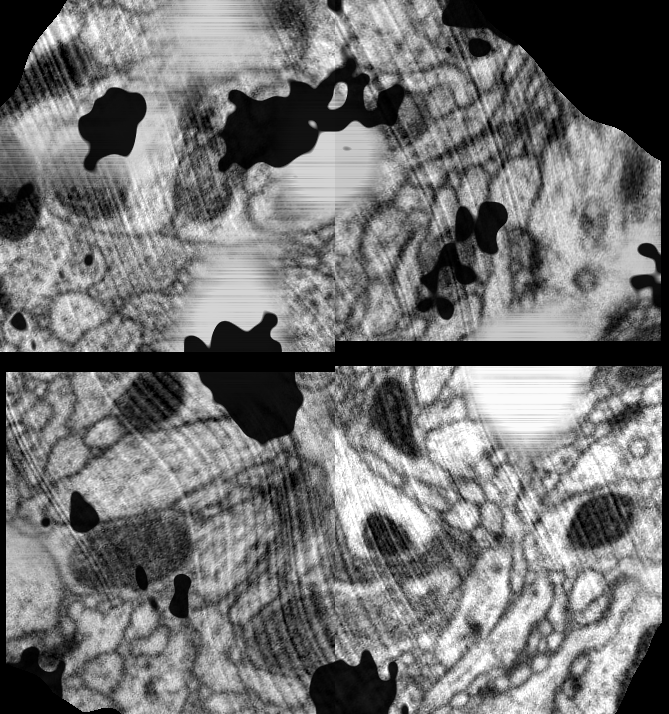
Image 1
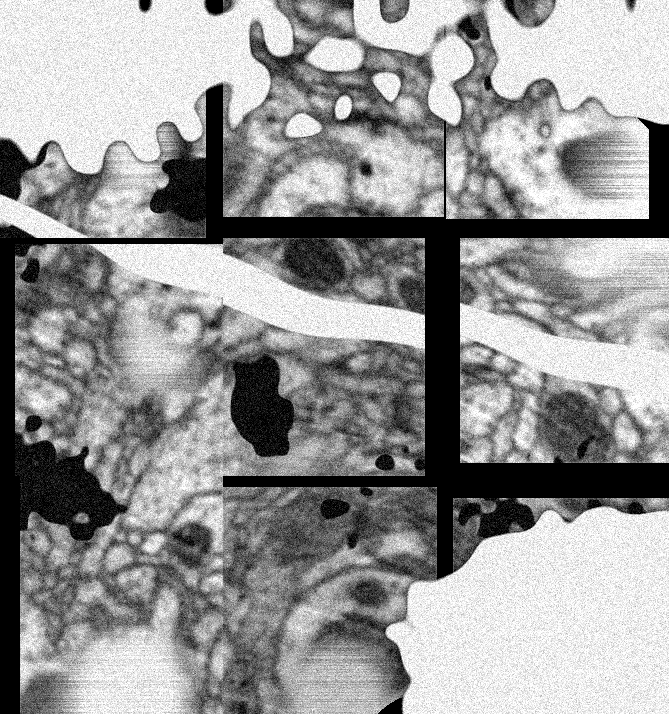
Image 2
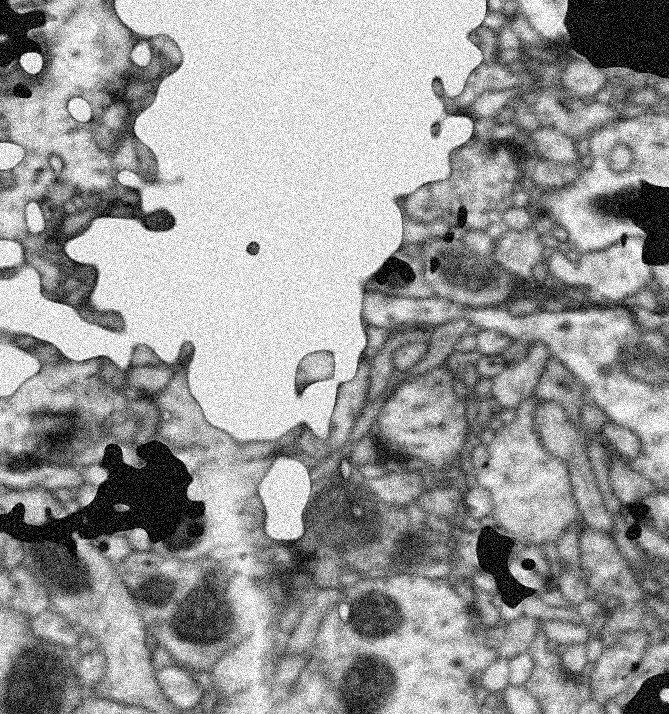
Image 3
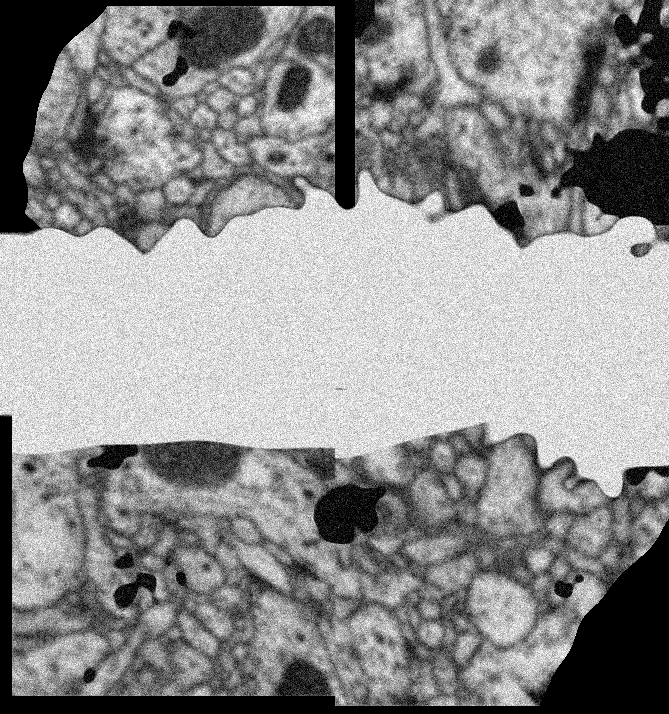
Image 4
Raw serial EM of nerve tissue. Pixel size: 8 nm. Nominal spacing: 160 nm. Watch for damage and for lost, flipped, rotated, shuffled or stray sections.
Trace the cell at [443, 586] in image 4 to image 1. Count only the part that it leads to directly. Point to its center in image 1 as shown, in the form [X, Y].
[446, 327]

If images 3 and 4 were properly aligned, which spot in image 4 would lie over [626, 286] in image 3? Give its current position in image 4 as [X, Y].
[515, 577]

